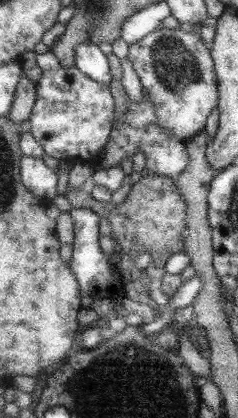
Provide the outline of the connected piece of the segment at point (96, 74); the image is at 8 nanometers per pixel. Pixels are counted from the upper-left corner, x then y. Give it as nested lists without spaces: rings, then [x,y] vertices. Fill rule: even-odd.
[[[83,44],[76,48],[76,67],[95,82],[111,85],[114,81],[109,59],[97,44]]]

